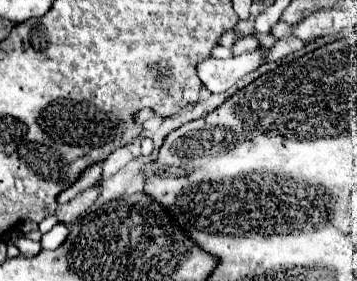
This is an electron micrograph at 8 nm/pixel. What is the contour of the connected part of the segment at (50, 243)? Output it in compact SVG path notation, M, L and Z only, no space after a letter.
M55 225L49 233L45 233L41 237L41 245L43 249L57 249L59 245L63 245L63 241L67 239L67 227L65 225Z

